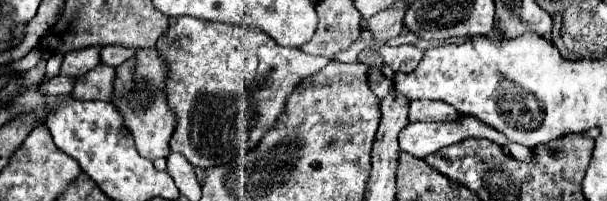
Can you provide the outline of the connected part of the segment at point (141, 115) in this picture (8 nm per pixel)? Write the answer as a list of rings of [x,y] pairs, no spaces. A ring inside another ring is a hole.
[[[140,49],[136,55],[136,73],[116,73],[114,81],[114,105],[122,111],[126,127],[134,133],[138,153],[150,161],[170,155],[170,135],[174,133],[176,117],[166,105],[164,83],[166,83],[166,65],[160,59],[156,49]]]

